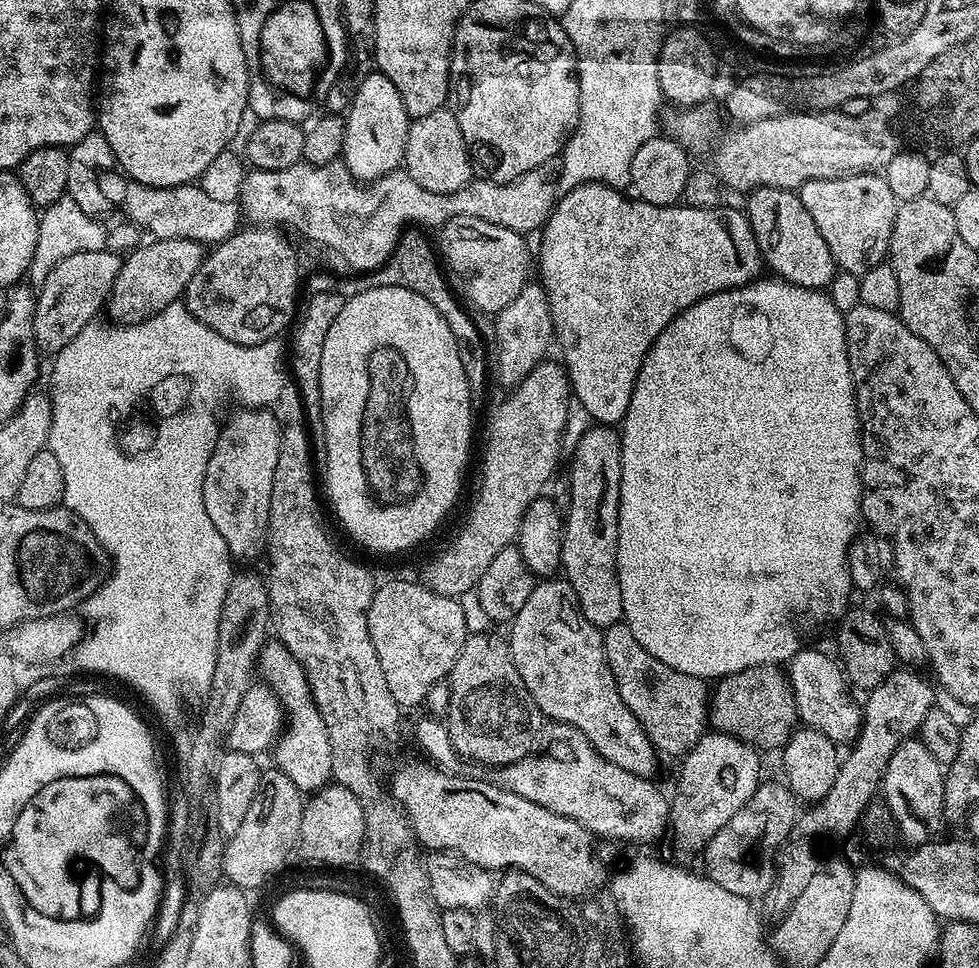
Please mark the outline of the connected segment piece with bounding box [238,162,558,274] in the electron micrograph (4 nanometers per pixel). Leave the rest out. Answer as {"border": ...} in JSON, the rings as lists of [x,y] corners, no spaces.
{"border":[[[333,162],[331,164],[306,164],[299,163],[290,166],[286,170],[262,170],[261,168],[249,171],[244,177],[241,184],[241,192],[238,203],[242,209],[242,216],[245,221],[253,222],[258,226],[284,226],[280,224],[290,224],[297,228],[302,235],[308,240],[313,240],[316,244],[321,244],[324,248],[329,248],[332,252],[337,252],[346,263],[349,264],[349,269],[355,270],[357,273],[363,274],[366,272],[375,272],[376,269],[381,268],[392,257],[392,253],[396,250],[396,243],[399,242],[401,234],[412,225],[423,226],[425,229],[433,228],[439,229],[446,222],[450,222],[450,218],[458,218],[459,216],[469,216],[470,218],[482,218],[482,222],[494,222],[494,226],[506,226],[510,230],[525,234],[532,231],[541,231],[544,224],[548,220],[548,215],[551,214],[553,208],[556,207],[558,199],[558,185],[557,185],[557,169],[551,163],[538,166],[534,170],[526,170],[526,174],[518,174],[518,178],[514,178],[510,182],[494,182],[493,180],[485,180],[483,178],[474,178],[466,186],[462,186],[462,190],[451,192],[450,194],[434,194],[434,190],[425,190],[423,186],[418,186],[418,182],[414,182],[414,178],[410,178],[410,174],[406,170],[397,170],[386,174],[382,178],[371,181],[365,186],[361,181],[356,180],[351,174],[350,170],[343,164],[343,162]]]}

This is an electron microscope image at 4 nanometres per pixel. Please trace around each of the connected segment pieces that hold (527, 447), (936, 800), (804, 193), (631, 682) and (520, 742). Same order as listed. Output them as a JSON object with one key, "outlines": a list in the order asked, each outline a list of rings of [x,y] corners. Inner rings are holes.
{"outlines":[[[[545,359],[520,384],[511,389],[512,392],[492,412],[488,420],[488,437],[484,440],[484,465],[480,468],[480,489],[476,492],[476,501],[468,512],[468,521],[464,529],[452,540],[452,548],[448,548],[440,556],[440,564],[432,564],[428,568],[426,583],[443,596],[463,597],[463,592],[471,593],[476,583],[486,574],[486,566],[494,562],[494,558],[502,549],[509,547],[519,537],[522,518],[530,506],[530,502],[541,499],[545,495],[544,487],[560,460],[560,431],[568,424],[568,403],[573,403],[572,386],[568,383],[568,374],[563,363]]],[[[904,740],[894,750],[884,771],[882,799],[888,803],[890,814],[896,820],[899,835],[904,835],[905,845],[927,844],[941,835],[940,827],[946,824],[944,814],[944,778],[946,772],[930,754],[930,750],[919,740]]],[[[861,172],[854,176],[814,178],[798,189],[798,195],[802,206],[810,210],[814,226],[826,238],[826,246],[830,246],[841,273],[849,272],[853,278],[859,278],[866,270],[885,263],[898,202],[883,175]]],[[[621,622],[610,626],[603,629],[602,635],[606,662],[610,666],[610,674],[614,674],[618,694],[622,694],[622,702],[630,706],[630,714],[638,718],[657,753],[683,757],[709,727],[709,685],[696,676],[682,674],[682,670],[666,666],[666,662],[658,662],[654,654],[642,650],[642,646],[638,646],[638,638],[630,634],[628,624]]],[[[484,632],[478,633],[477,636],[476,633],[469,635],[468,641],[462,646],[452,667],[450,683],[452,693],[446,723],[450,742],[454,746],[457,756],[465,761],[477,760],[480,764],[507,766],[517,764],[523,756],[533,751],[542,731],[542,717],[534,698],[530,698],[530,690],[526,690],[526,686],[514,666],[512,655],[508,653],[508,645],[503,635],[487,636]]]]}

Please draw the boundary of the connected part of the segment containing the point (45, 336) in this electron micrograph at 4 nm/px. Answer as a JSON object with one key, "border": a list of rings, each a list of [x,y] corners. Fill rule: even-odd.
{"border":[[[103,248],[71,254],[54,266],[37,291],[34,328],[37,347],[43,353],[60,352],[99,312],[101,315],[121,263],[121,253]]]}

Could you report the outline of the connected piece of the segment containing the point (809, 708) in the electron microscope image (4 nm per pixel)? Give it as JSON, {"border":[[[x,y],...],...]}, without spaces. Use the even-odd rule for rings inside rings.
{"border":[[[806,646],[787,661],[786,675],[794,694],[799,723],[805,728],[826,734],[826,738],[830,738],[837,746],[848,746],[860,734],[862,708],[858,700],[856,704],[855,698],[848,693],[850,684],[843,668],[831,658],[819,652],[816,646]]]}

